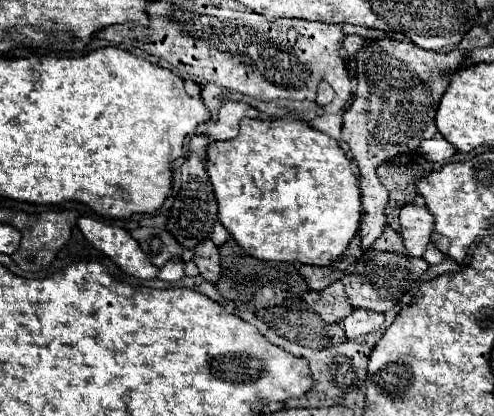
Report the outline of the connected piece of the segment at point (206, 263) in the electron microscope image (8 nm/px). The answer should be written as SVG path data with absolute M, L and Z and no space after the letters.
M210 240L200 242L194 248L194 262L200 270L200 276L212 284L216 284L222 278L222 266L220 266L220 252L218 246Z

